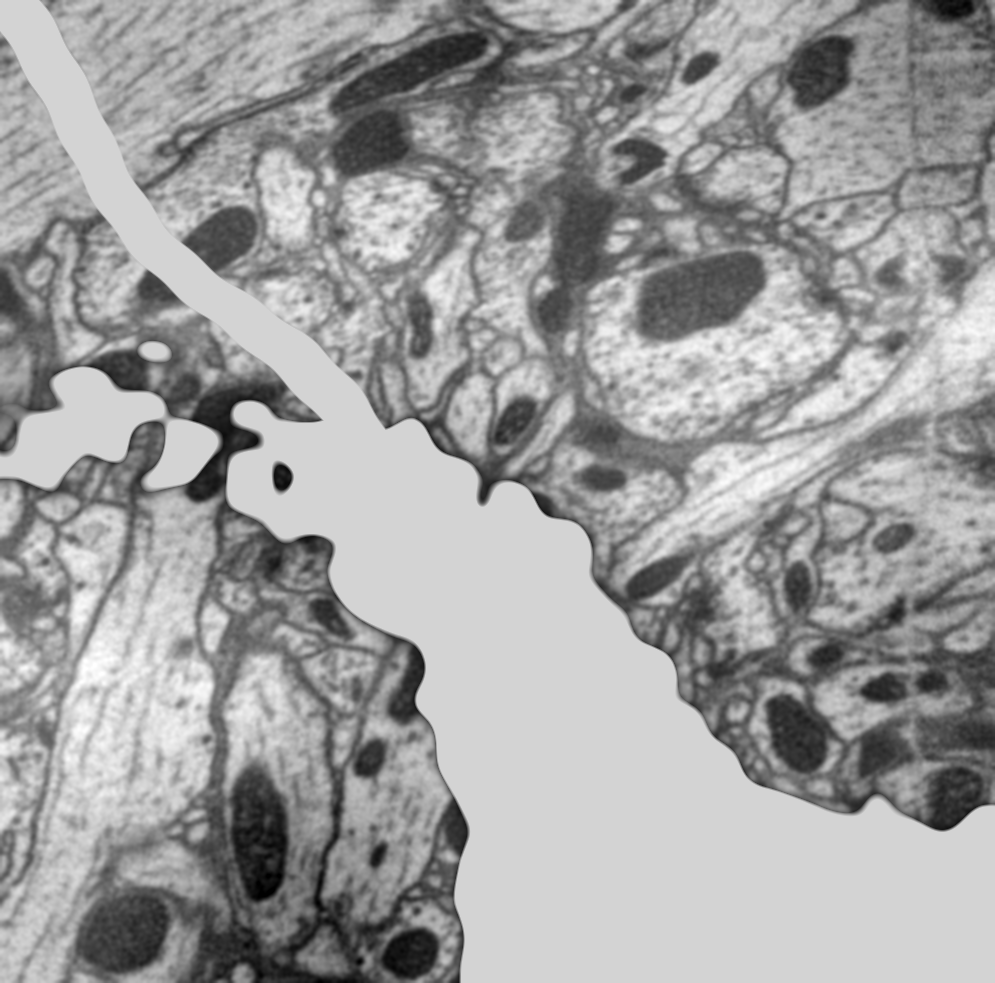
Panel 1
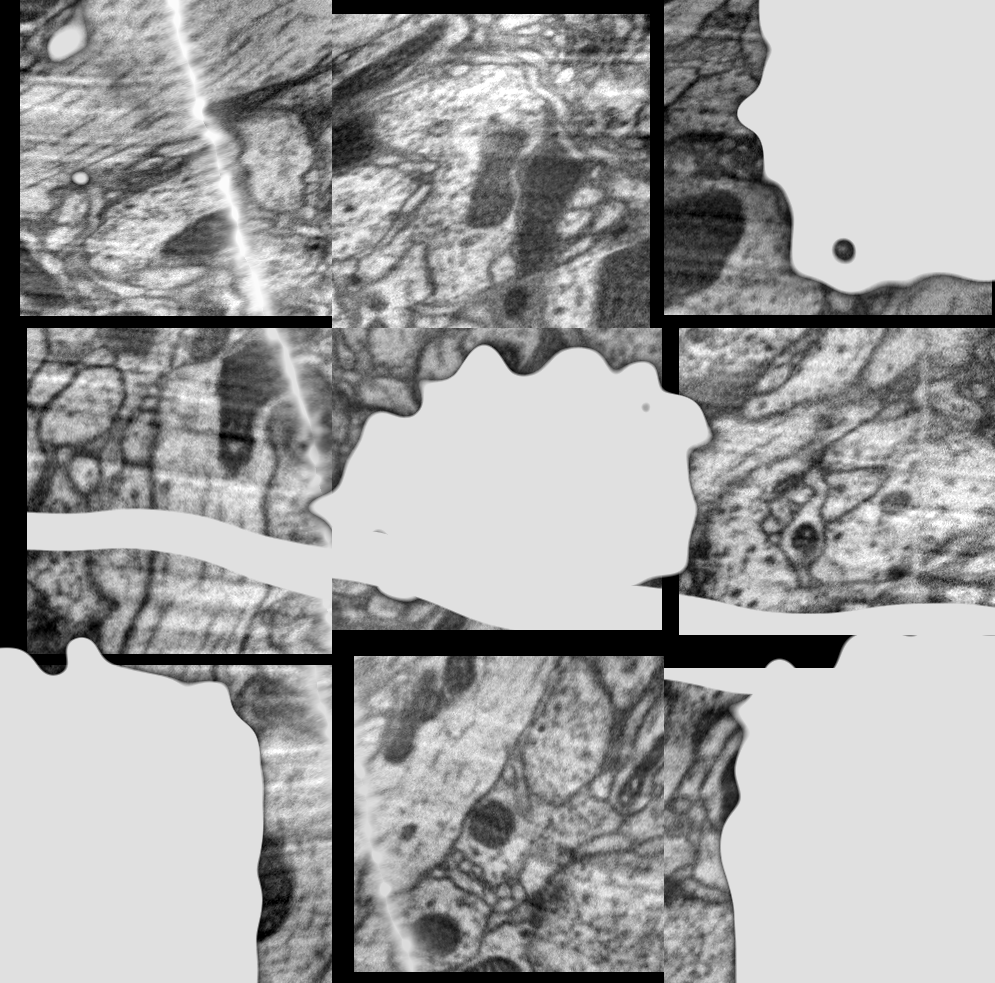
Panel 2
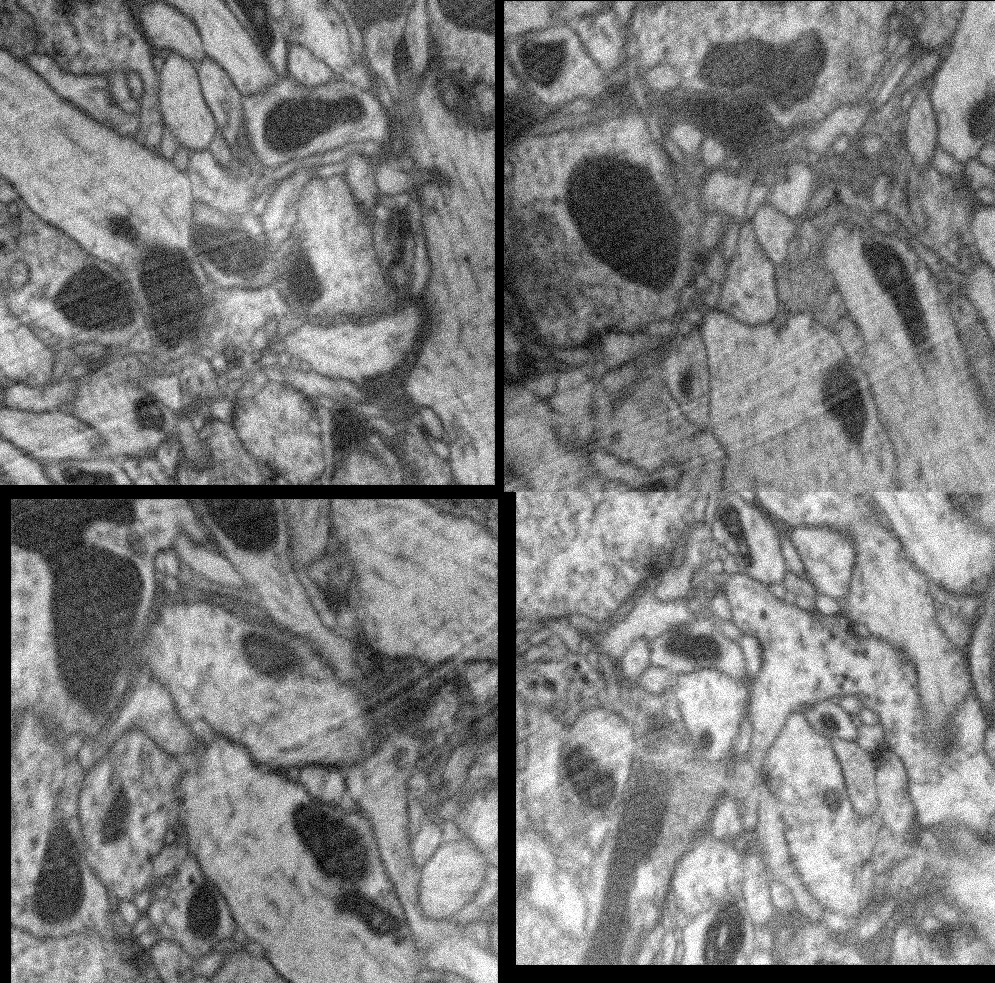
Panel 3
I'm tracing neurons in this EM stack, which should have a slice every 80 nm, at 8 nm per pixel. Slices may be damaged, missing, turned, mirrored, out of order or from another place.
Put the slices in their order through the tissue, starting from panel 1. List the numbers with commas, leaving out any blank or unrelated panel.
1, 2, 3

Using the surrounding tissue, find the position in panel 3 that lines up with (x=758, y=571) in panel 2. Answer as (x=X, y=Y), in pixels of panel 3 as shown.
(x=810, y=674)

